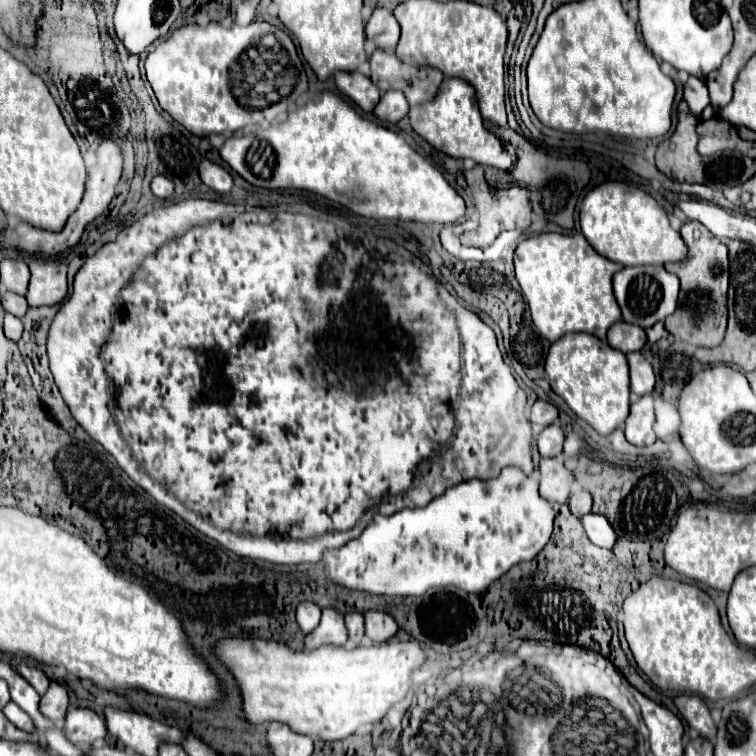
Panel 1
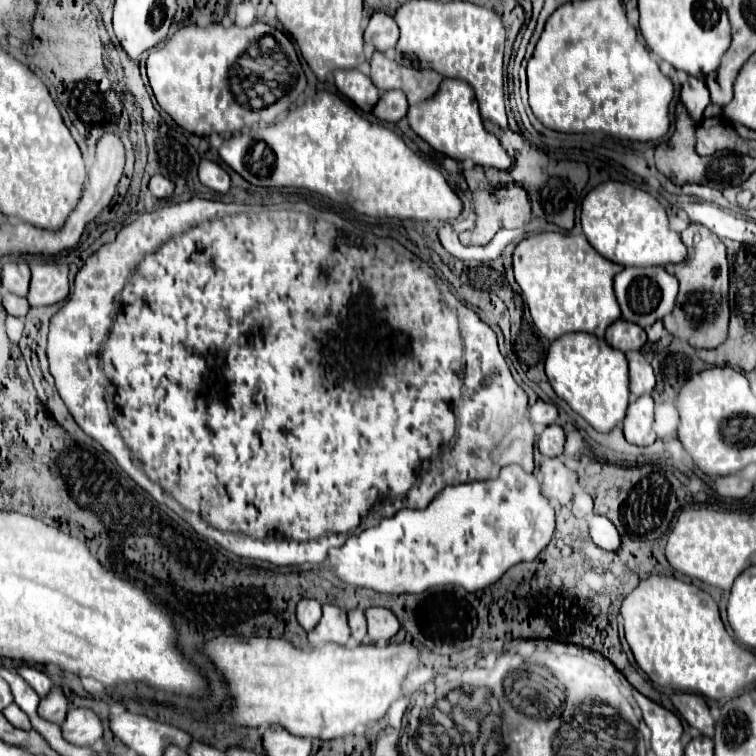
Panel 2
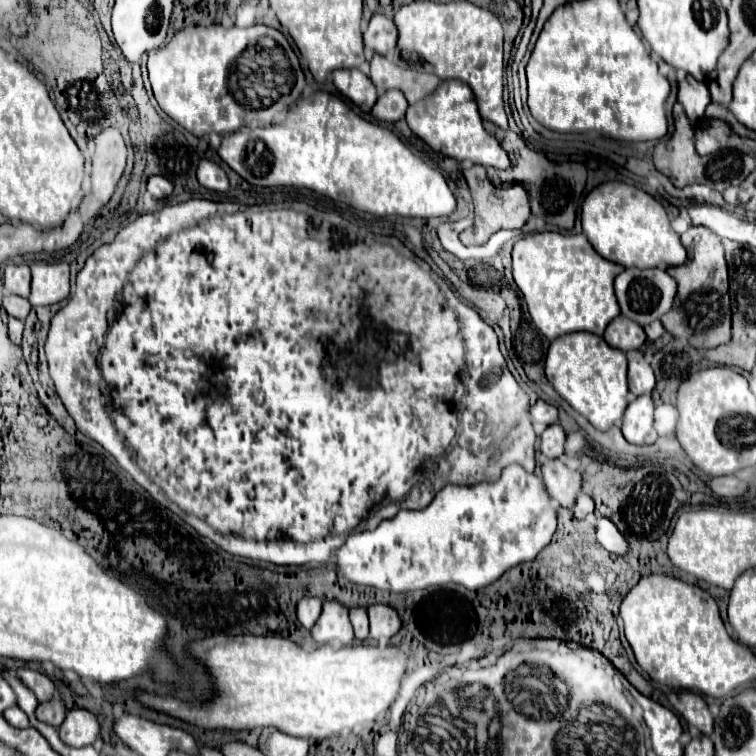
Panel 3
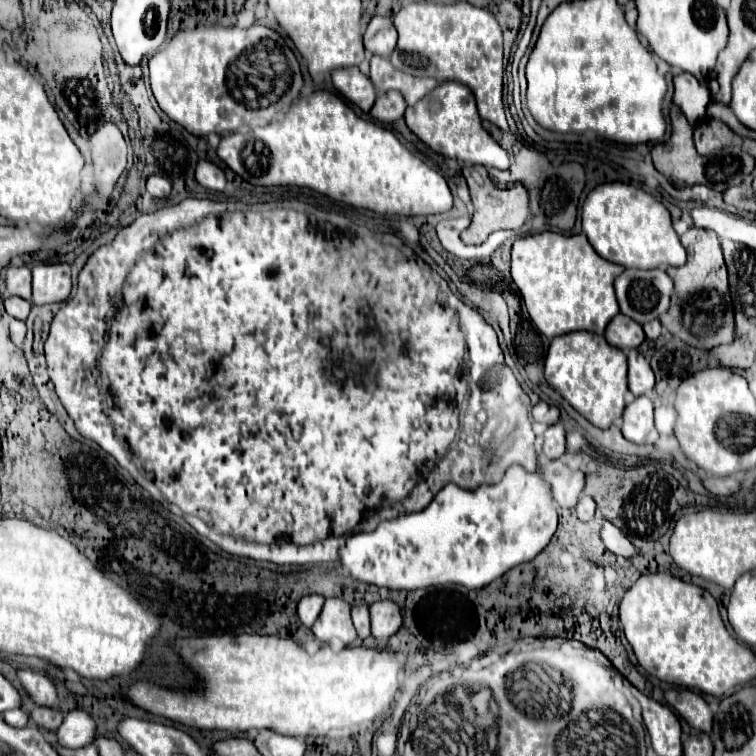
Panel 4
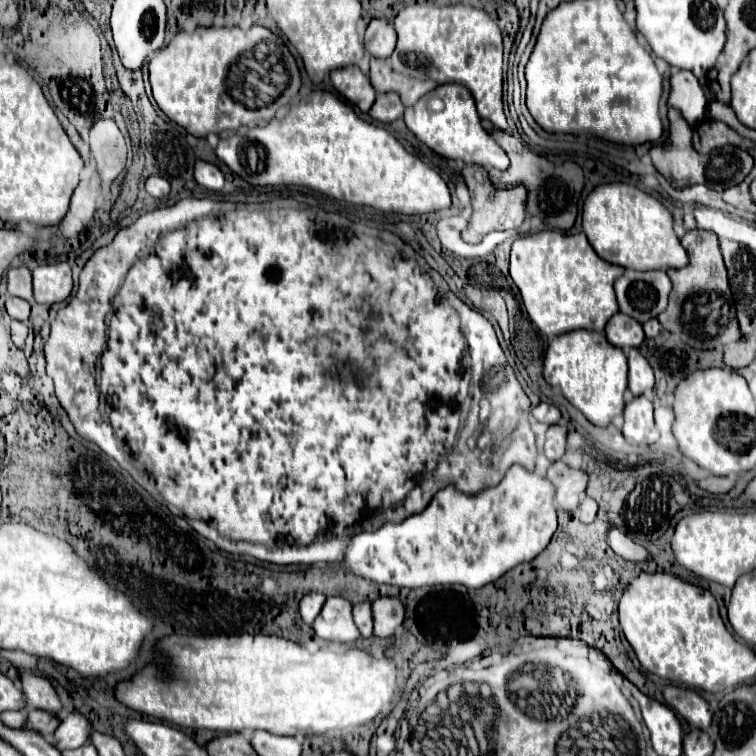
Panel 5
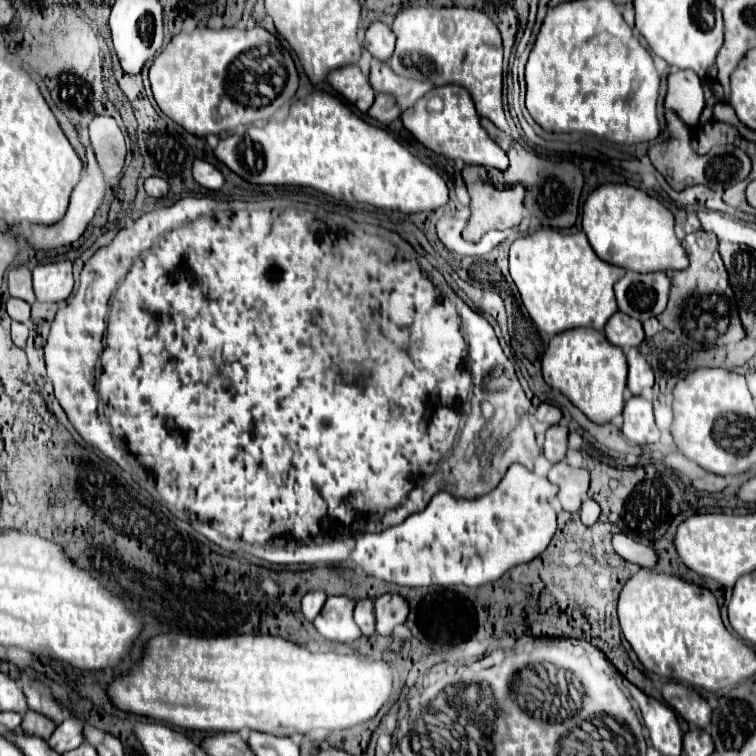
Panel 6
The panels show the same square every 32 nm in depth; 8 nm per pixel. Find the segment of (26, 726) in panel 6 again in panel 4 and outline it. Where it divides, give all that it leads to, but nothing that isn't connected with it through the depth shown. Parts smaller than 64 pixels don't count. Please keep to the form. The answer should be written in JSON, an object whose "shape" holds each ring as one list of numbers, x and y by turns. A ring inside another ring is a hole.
{"shape":[[34,706,32,712,30,712,30,720,40,730,44,730,48,734,48,732,58,730,58,726,62,724,62,714,60,714,58,708,38,708,38,706]]}

